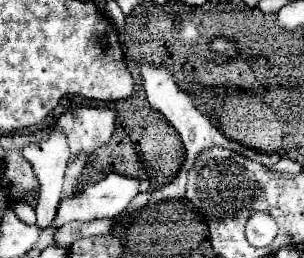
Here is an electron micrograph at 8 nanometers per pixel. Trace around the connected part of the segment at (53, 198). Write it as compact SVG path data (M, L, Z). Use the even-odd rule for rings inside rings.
M54 126L50 136L44 142L30 144L30 146L22 148L20 152L32 164L34 176L40 182L36 224L40 228L48 228L56 218L58 202L62 196L64 170L66 170L66 164L70 158L68 140L66 140L64 132L58 126Z

